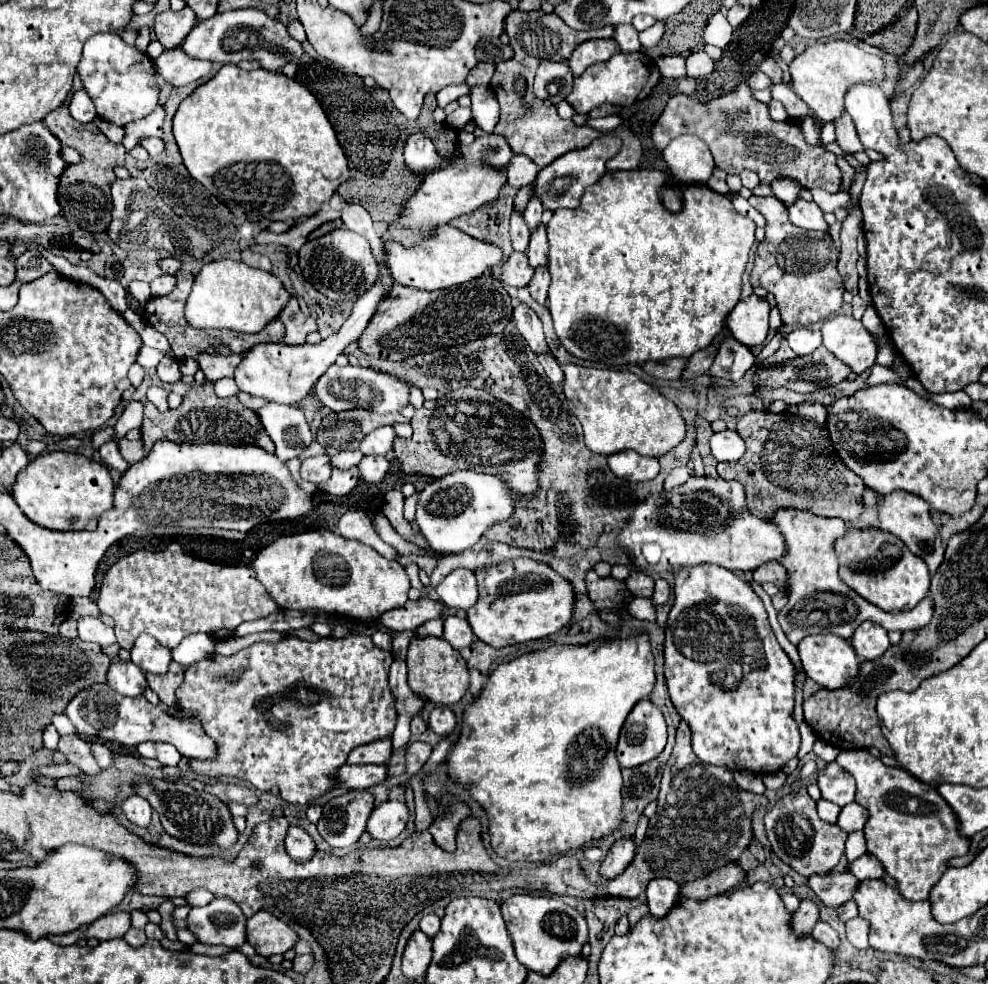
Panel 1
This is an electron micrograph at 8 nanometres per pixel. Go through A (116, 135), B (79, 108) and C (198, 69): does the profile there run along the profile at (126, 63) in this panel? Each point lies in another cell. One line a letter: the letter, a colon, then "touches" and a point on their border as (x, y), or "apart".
A: touches (110, 121)
B: touches (91, 100)
C: touches (156, 68)

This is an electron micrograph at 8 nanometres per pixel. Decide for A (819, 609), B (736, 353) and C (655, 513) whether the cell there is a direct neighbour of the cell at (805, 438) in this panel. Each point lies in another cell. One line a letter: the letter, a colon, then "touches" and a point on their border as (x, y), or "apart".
A: touches (786, 508)
B: apart
C: touches (745, 499)

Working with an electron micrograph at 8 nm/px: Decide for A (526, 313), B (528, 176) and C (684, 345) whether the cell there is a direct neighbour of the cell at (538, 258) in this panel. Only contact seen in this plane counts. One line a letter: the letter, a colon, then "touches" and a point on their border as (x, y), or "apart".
A: apart
B: apart
C: touches (548, 246)

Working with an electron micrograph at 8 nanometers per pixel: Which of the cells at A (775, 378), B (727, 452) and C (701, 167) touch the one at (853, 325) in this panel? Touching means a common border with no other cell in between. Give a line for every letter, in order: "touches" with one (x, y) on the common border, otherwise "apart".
A: touches (837, 357)
B: apart
C: apart

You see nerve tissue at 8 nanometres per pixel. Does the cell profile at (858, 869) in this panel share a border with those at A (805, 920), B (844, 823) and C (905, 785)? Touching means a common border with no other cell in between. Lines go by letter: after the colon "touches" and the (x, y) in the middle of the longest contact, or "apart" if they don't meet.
A: apart
B: apart
C: touches (878, 861)

